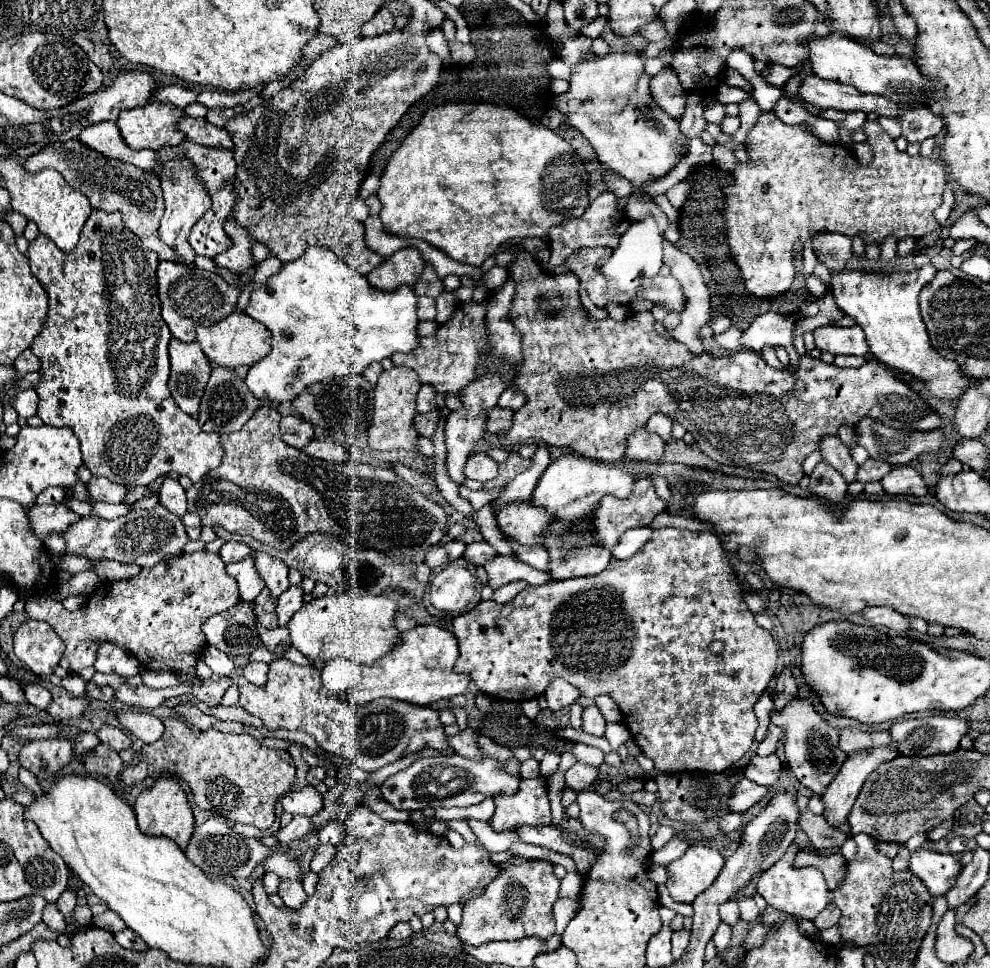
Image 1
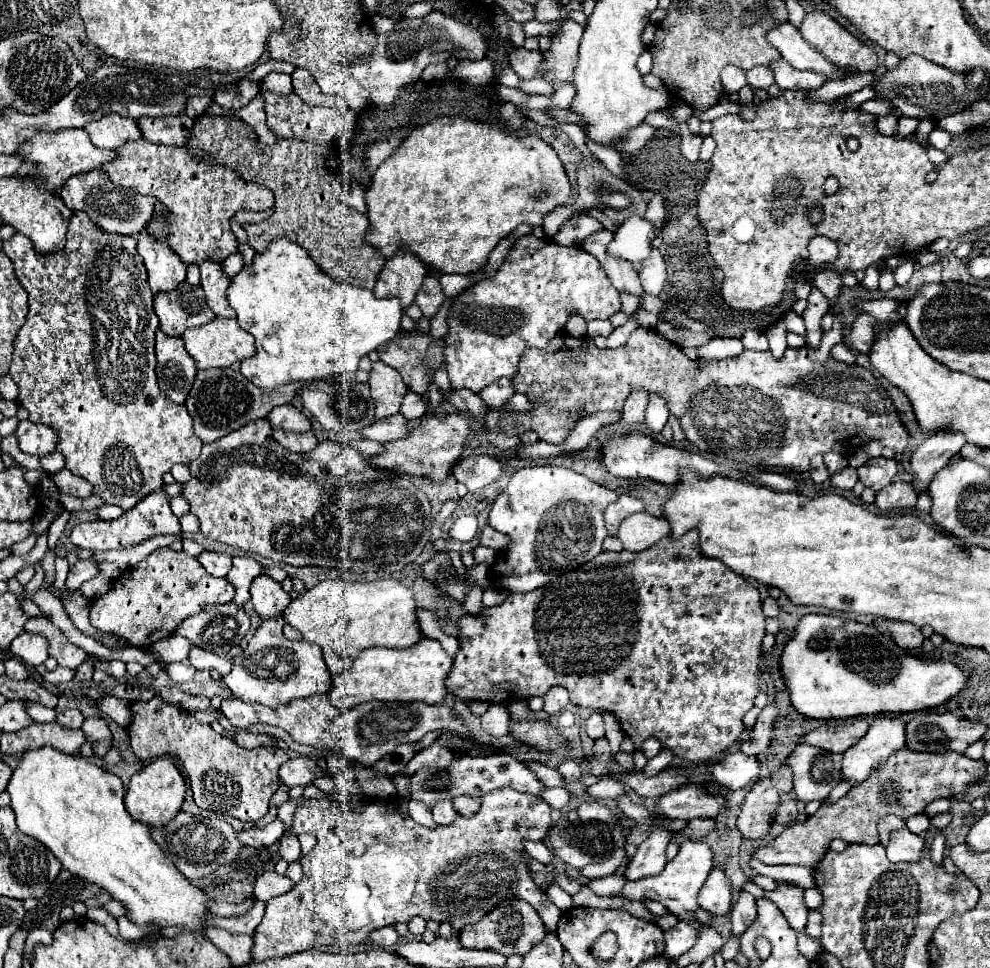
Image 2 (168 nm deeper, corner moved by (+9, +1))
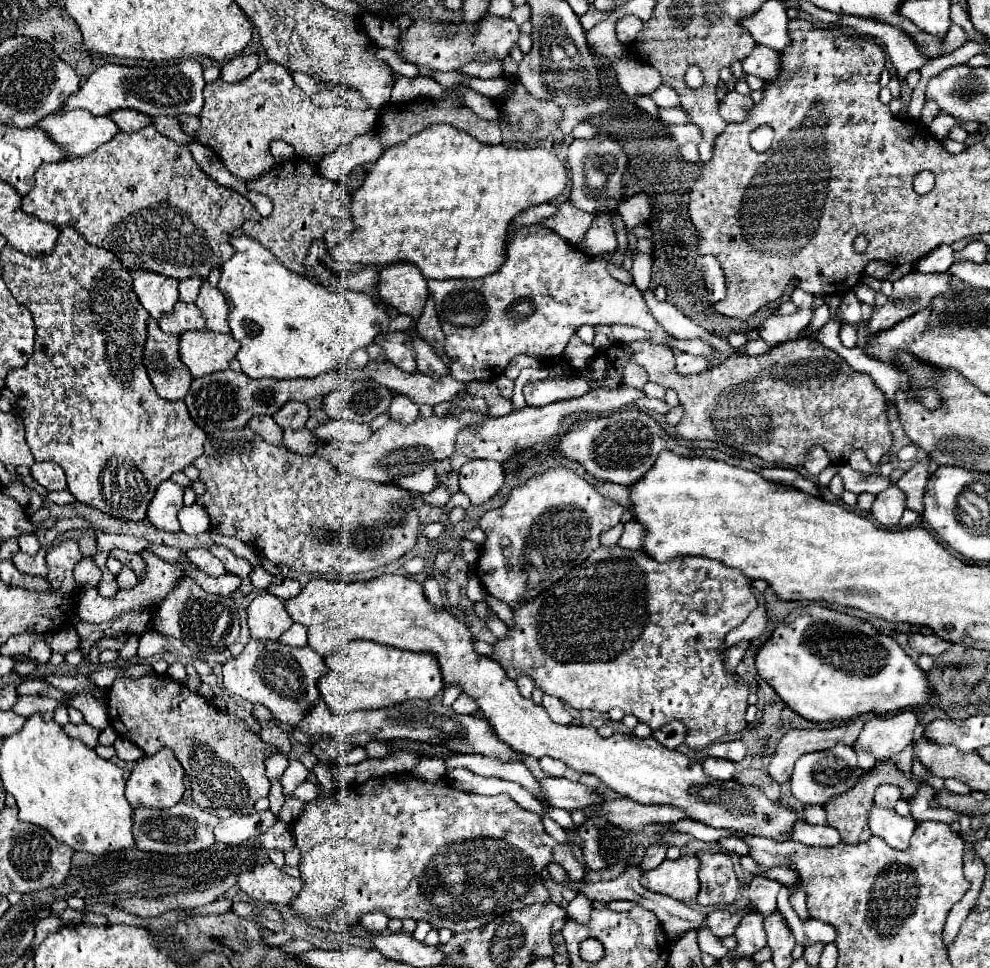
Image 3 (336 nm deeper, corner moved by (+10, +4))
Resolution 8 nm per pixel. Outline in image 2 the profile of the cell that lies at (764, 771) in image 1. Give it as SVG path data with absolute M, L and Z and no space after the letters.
M744 752L724 756L718 764L714 764L712 770L714 780L730 790L752 786L760 778L758 774L760 774L760 760Z

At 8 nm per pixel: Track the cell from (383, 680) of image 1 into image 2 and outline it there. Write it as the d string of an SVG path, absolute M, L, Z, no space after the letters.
M420 638L416 646L392 650L392 648L368 648L364 650L352 668L332 678L328 700L332 706L348 710L368 700L384 702L426 702L442 704L448 696L446 674L452 666L452 658L446 654L442 644L434 638Z

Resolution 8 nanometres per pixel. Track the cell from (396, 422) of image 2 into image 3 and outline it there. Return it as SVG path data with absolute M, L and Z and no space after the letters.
M325 421L323 425L311 429L311 433L317 437L317 441L327 443L327 441L367 441L371 437L371 431L367 425L353 423L353 421Z

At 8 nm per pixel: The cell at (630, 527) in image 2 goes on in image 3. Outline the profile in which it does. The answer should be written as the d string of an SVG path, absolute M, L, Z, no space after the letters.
M629 521L629 523L625 523L625 531L623 531L621 539L617 541L617 545L625 547L625 549L641 549L643 535L645 535L645 527L639 527L637 521Z

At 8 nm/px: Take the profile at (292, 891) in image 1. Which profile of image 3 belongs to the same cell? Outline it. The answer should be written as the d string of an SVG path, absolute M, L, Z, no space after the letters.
M269 861L261 867L255 867L253 871L241 873L237 885L255 901L287 905L293 899L293 895L301 891L303 881L289 877L285 871L277 869Z

